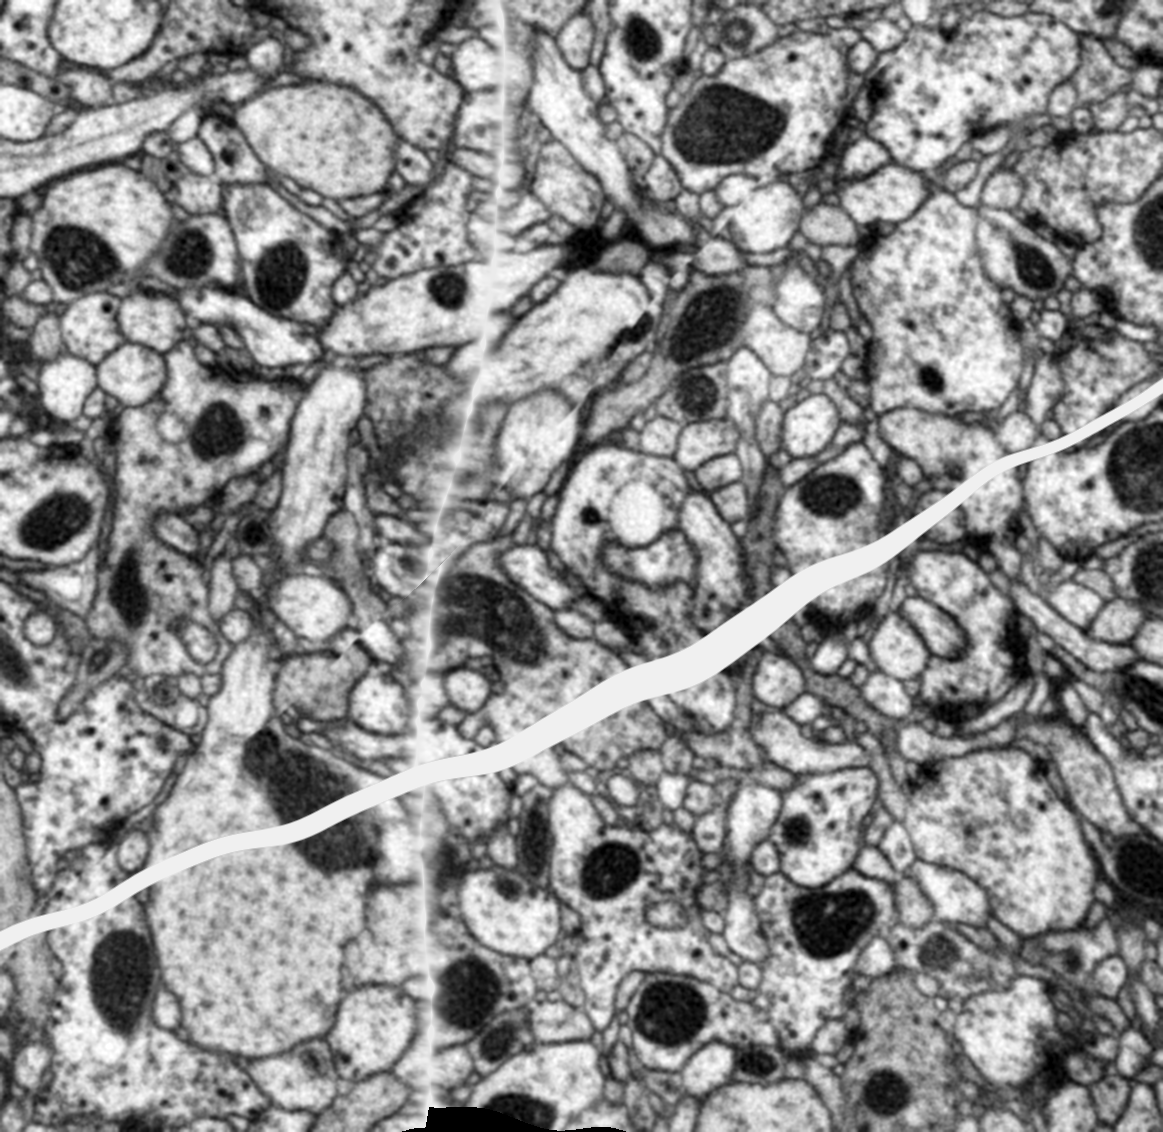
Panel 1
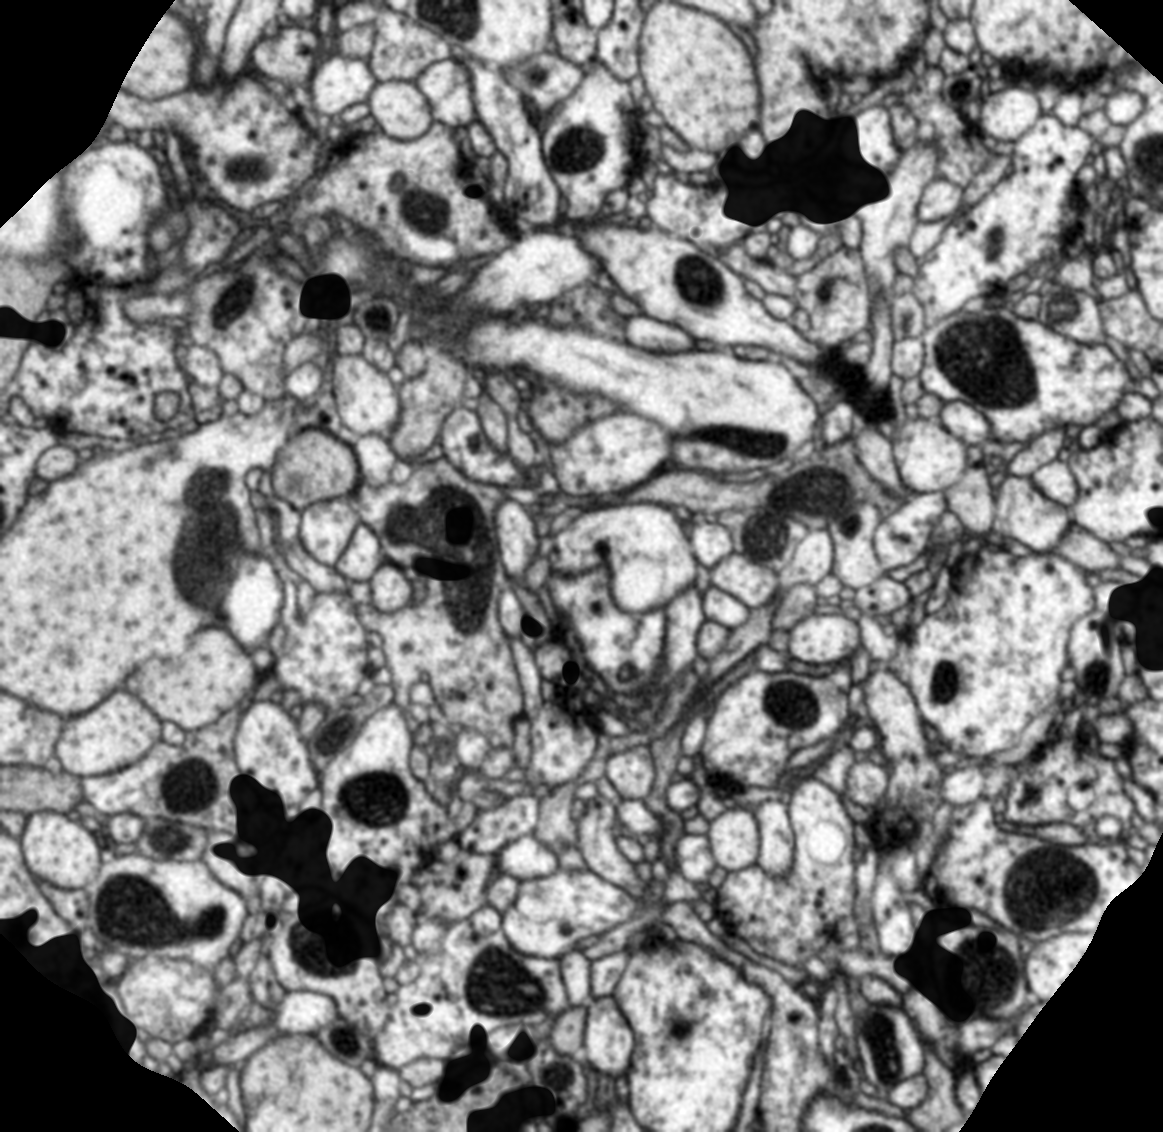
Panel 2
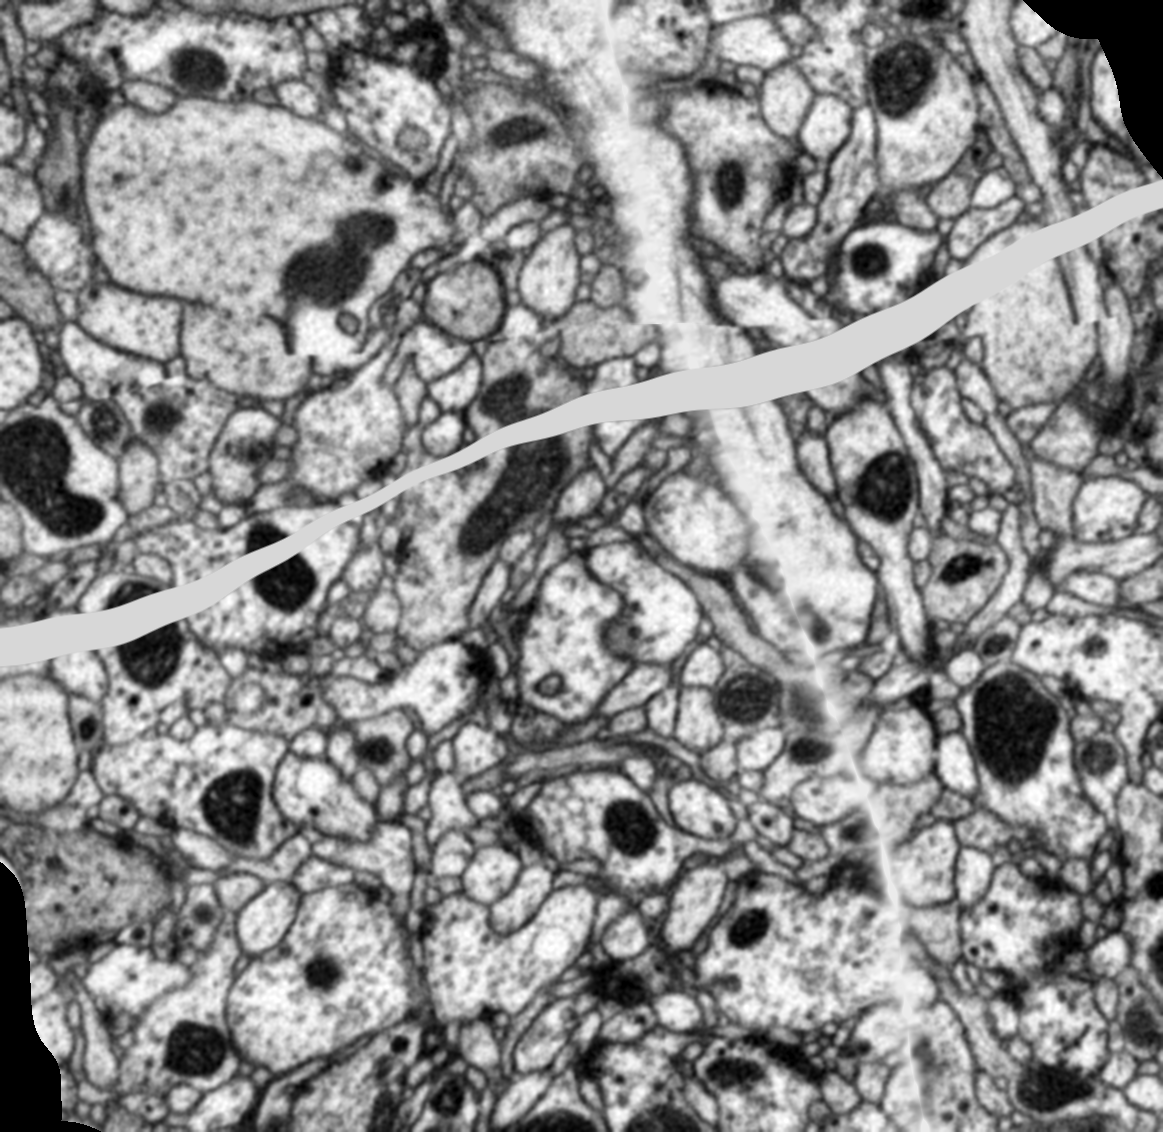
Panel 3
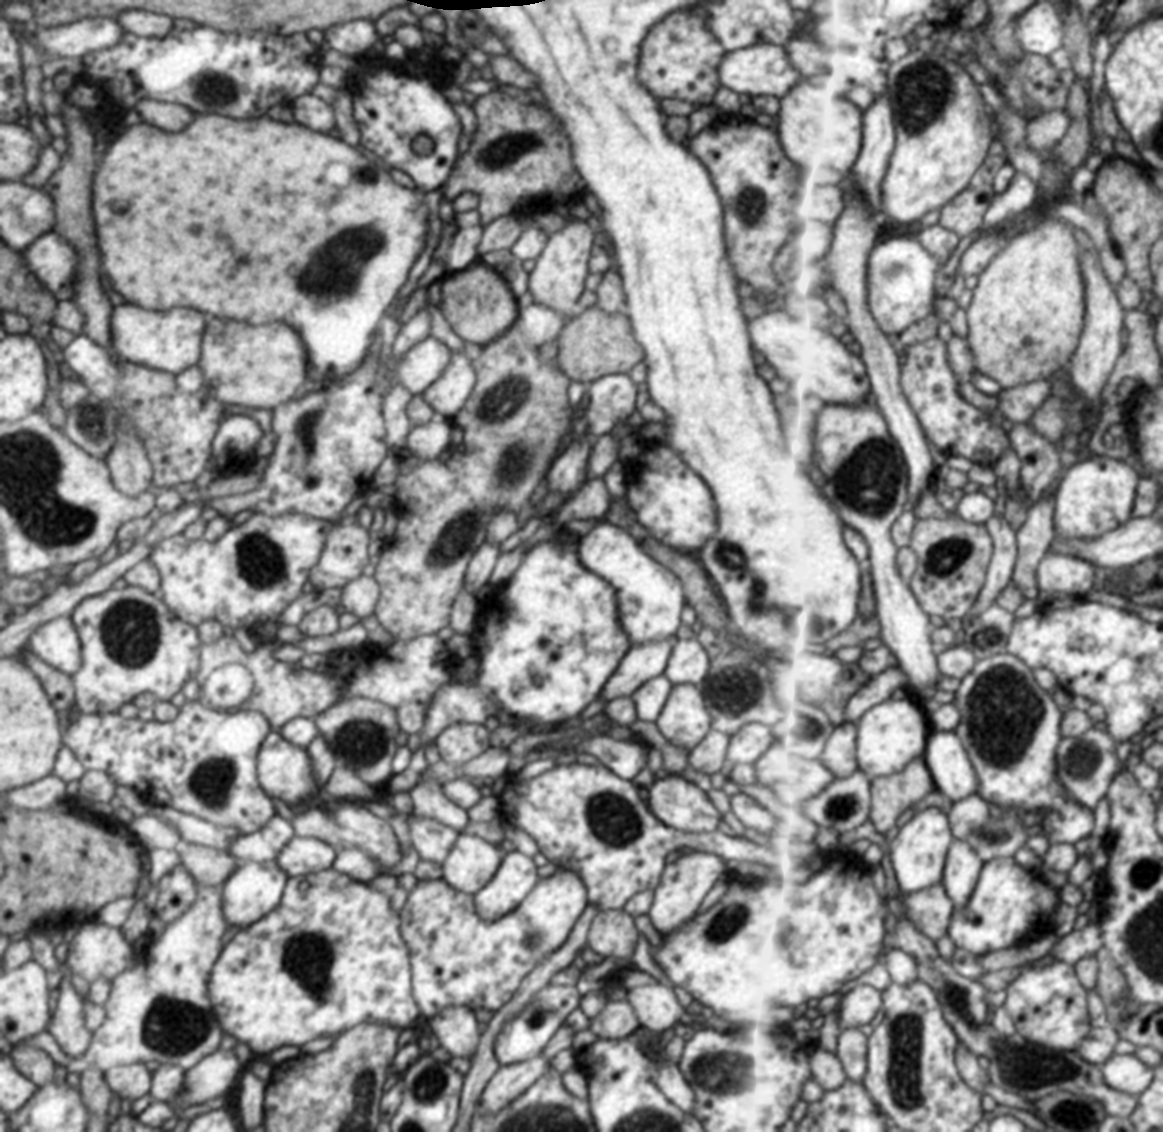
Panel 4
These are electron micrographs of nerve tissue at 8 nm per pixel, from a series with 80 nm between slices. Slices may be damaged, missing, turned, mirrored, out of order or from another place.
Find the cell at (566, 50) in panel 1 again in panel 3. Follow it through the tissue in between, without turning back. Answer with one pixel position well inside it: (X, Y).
(1098, 589)

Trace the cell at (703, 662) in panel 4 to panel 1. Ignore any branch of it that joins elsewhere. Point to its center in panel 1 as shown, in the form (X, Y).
(661, 436)

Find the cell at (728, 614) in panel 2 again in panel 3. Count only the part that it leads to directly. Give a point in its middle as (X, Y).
(661, 710)

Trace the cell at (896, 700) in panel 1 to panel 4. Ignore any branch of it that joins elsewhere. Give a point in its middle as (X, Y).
(433, 841)

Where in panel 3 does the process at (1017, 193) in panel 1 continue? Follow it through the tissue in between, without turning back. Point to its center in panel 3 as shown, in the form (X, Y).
(914, 988)

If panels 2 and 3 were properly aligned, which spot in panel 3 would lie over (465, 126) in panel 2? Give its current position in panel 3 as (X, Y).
(815, 165)

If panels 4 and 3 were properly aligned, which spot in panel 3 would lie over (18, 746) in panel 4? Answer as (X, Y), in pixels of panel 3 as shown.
(40, 767)

